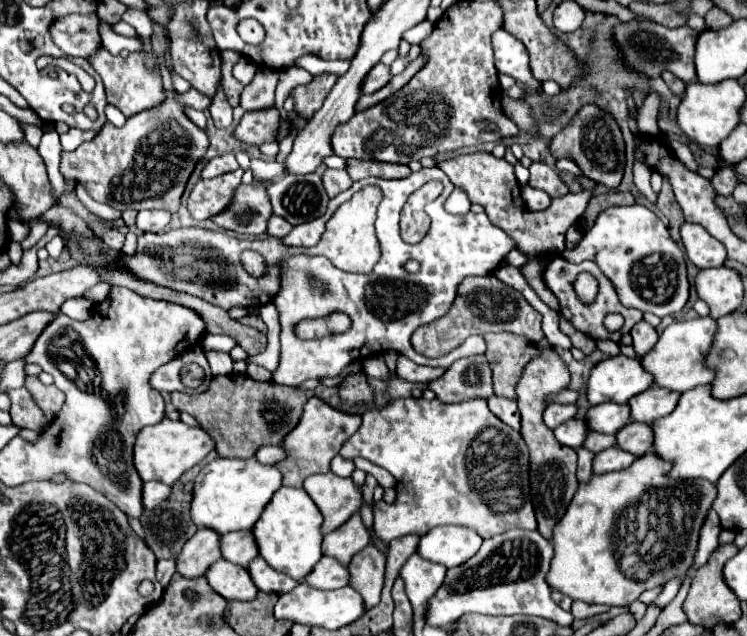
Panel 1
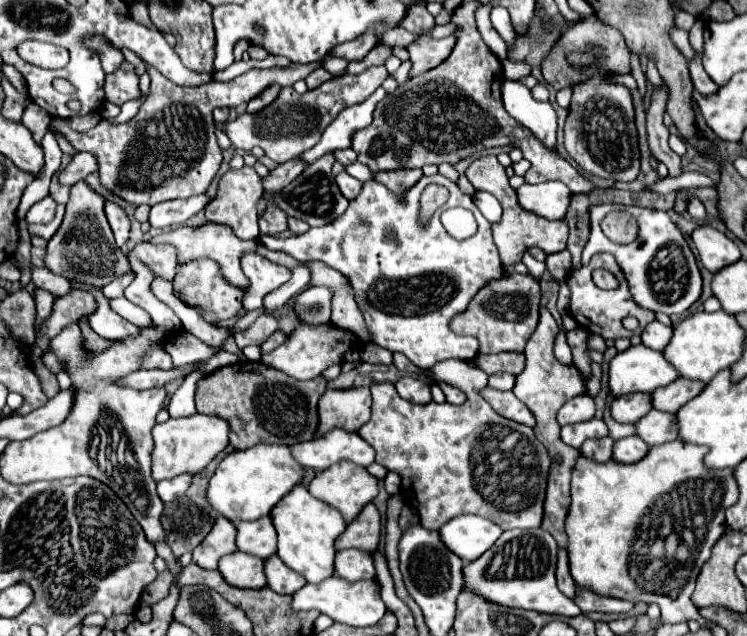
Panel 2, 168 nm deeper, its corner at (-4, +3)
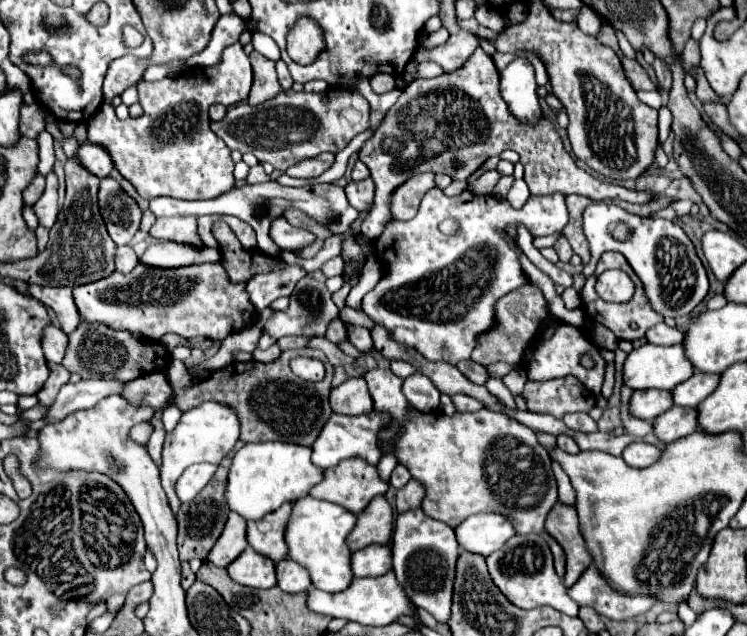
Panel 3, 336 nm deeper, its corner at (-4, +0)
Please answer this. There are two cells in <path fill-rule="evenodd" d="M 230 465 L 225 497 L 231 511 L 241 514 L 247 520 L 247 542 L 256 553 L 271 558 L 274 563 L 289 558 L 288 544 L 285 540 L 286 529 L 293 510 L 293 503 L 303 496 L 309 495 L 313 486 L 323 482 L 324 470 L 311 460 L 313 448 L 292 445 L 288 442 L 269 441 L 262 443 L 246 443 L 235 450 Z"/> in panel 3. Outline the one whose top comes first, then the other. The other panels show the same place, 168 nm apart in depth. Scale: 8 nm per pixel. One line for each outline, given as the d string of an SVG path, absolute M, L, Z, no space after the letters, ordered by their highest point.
M269 441L246 443L235 450L230 465L225 497L231 511L241 514L247 521L259 520L284 502L294 503L309 495L313 486L323 482L324 470L311 460L313 448L288 442Z
M284 502L284 505L280 506L280 509L273 510L272 513L266 514L263 518L247 521L248 545L253 550L256 550L256 553L260 553L263 554L264 557L271 558L274 563L289 558L289 549L285 540L285 534L292 510L293 503Z

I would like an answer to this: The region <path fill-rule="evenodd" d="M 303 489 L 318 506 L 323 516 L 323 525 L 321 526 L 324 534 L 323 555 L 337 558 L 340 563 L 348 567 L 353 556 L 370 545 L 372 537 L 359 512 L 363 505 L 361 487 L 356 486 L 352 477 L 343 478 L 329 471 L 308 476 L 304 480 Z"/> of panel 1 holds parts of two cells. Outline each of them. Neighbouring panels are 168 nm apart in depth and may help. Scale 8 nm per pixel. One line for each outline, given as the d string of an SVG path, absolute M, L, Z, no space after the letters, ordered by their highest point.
M332 471L308 476L303 489L323 516L323 534L329 534L343 526L363 505L361 487L356 486L352 477L340 477Z
M356 511L348 521L344 522L343 526L339 526L337 530L333 530L329 534L324 535L322 553L323 555L339 559L340 563L348 567L353 556L370 545L371 537L372 535L369 534L360 512Z

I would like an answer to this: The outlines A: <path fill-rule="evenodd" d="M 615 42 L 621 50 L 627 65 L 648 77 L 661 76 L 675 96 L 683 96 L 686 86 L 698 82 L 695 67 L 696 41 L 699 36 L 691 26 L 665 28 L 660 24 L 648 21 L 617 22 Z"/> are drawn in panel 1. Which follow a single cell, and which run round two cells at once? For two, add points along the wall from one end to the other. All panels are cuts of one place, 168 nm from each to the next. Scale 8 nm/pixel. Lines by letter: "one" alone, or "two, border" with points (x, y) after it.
A: two, border (661, 75), (665, 70), (669, 70), (686, 85)

